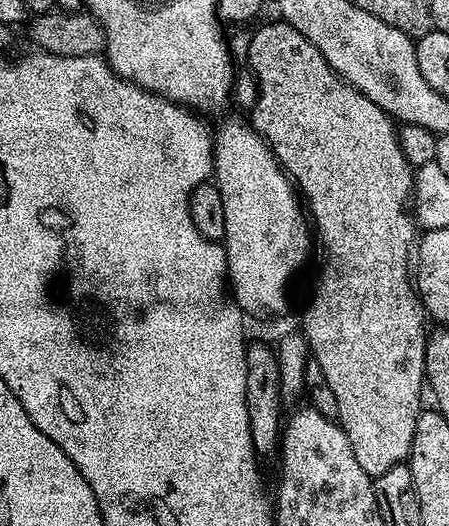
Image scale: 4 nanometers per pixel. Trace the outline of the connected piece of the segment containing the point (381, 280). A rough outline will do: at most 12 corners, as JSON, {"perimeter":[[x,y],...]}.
{"perimeter":[[296,27],[254,130],[326,252],[300,332],[371,479],[410,456],[428,314],[396,122]]}

